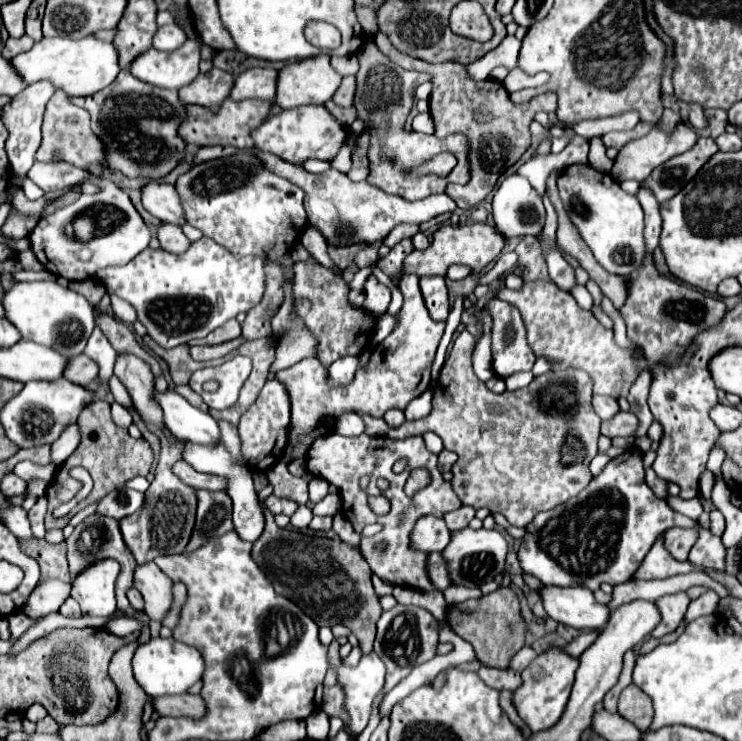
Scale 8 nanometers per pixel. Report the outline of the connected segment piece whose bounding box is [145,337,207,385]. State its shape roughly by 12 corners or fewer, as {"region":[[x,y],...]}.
{"region":[[151,337],[147,343],[159,357],[169,363],[175,385],[189,383],[193,371],[201,369],[191,359],[189,345],[175,349],[159,347]]}

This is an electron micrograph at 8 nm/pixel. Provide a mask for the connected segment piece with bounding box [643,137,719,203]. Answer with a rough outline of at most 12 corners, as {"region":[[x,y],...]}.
{"region":[[701,137],[643,181],[659,203],[677,195],[719,147]]}

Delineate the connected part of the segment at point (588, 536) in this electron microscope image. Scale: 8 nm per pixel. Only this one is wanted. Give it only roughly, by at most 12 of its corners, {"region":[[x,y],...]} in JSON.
{"region":[[641,451],[539,513],[517,557],[545,585],[629,581],[657,537],[695,527],[689,563],[721,537],[645,483]]}

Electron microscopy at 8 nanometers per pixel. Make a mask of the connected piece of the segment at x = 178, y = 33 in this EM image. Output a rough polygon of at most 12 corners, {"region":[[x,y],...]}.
{"region":[[177,23],[159,27],[153,47],[175,51],[187,41],[185,31]]}

